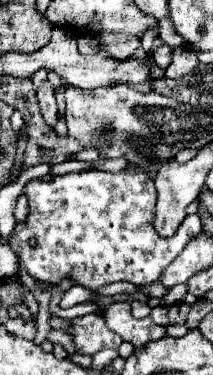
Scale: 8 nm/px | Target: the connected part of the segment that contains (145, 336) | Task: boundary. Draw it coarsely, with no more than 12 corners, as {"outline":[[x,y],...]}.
{"outline":[[130,304],[108,308],[106,326],[134,348],[166,338],[166,328],[150,318],[136,320]]}

